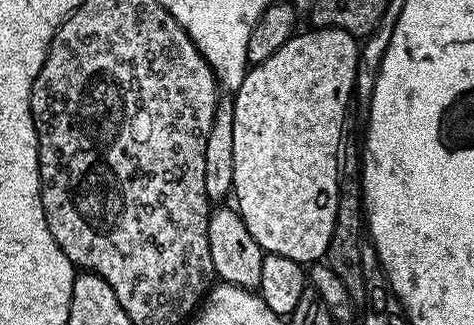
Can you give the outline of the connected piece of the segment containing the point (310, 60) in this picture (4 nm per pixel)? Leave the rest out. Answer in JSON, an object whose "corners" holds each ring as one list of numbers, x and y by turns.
{"corners":[[324,26,322,28,307,28,307,31,296,32,284,46,269,60,265,60,260,66,251,66,241,88,234,91,233,105,233,199,239,215,245,220,245,228,249,228,249,236,257,240,257,244,268,254,277,256,289,256,289,260,297,260,304,264,315,264,326,259,327,249,333,236,333,228,337,220,337,204,339,203,339,145,343,142,343,121,349,115,351,105,351,93,357,76,357,64,359,63,360,43,355,35,345,32,336,26]]}

